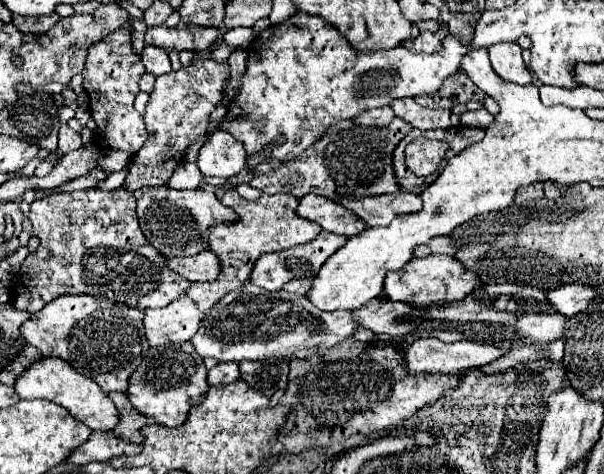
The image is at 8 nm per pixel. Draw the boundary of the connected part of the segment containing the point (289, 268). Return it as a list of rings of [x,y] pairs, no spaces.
[[[321,232],[315,240],[307,242],[307,244],[301,244],[297,248],[291,248],[291,250],[285,250],[285,252],[271,252],[271,254],[263,254],[255,266],[253,266],[253,272],[251,272],[251,282],[255,286],[261,286],[265,290],[279,290],[283,288],[285,282],[293,280],[293,278],[315,278],[321,270],[321,266],[325,264],[325,260],[335,252],[339,250],[343,244],[347,242],[345,236],[337,236],[337,234],[329,234],[329,232]]]

